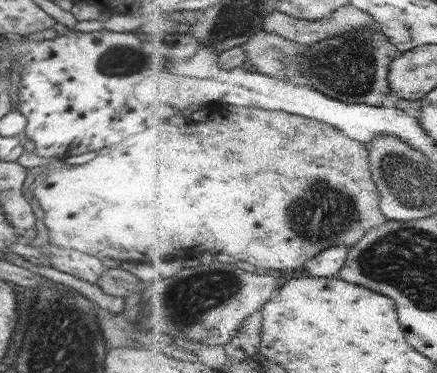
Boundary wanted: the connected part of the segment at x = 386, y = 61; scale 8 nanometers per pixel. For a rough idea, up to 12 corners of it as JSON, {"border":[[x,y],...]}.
{"border":[[377,27],[308,45],[309,85],[383,107],[402,50]]}

